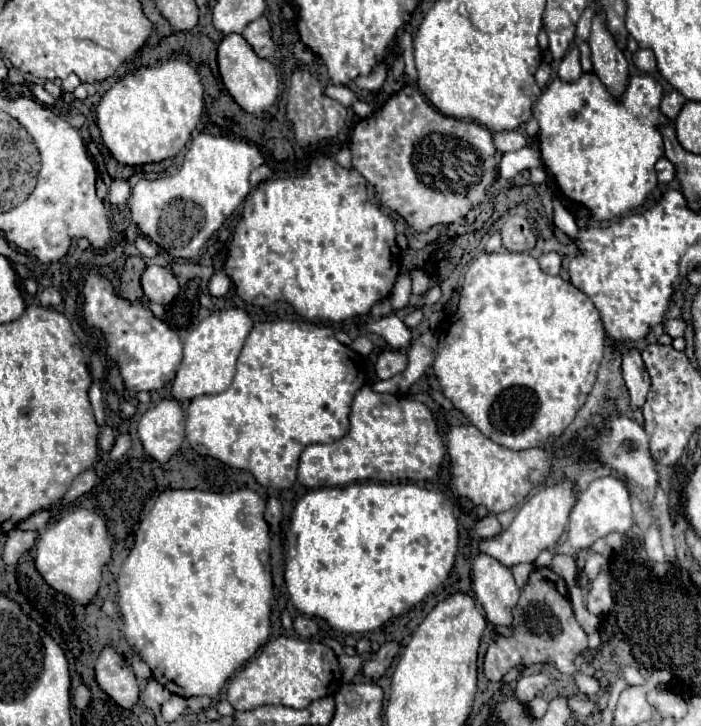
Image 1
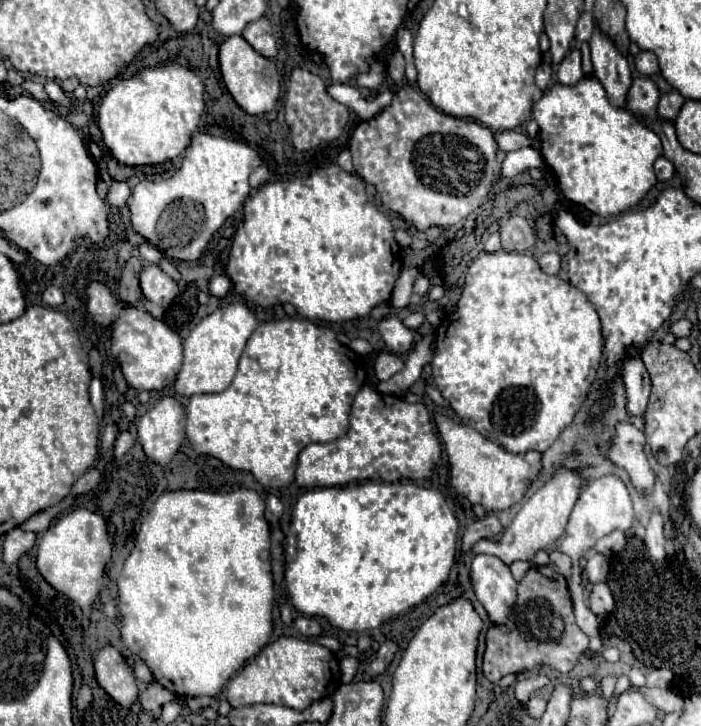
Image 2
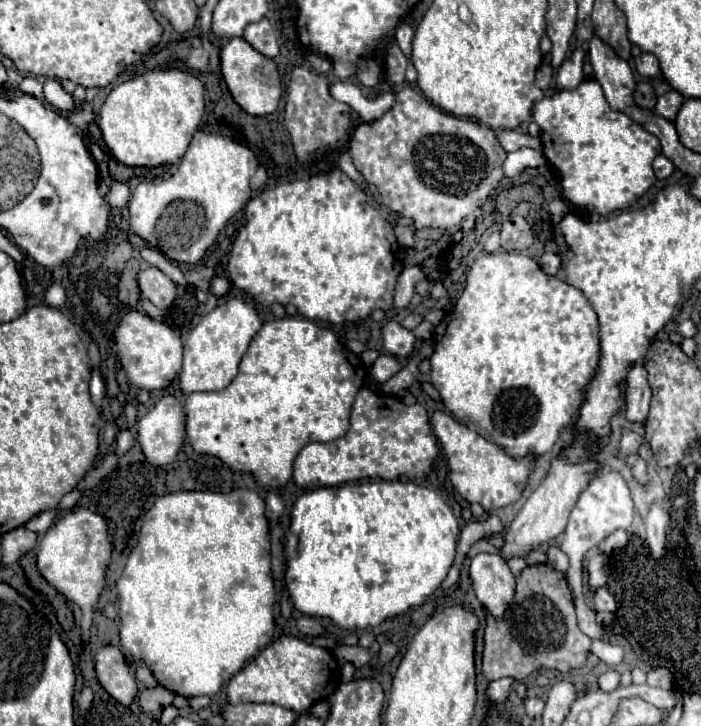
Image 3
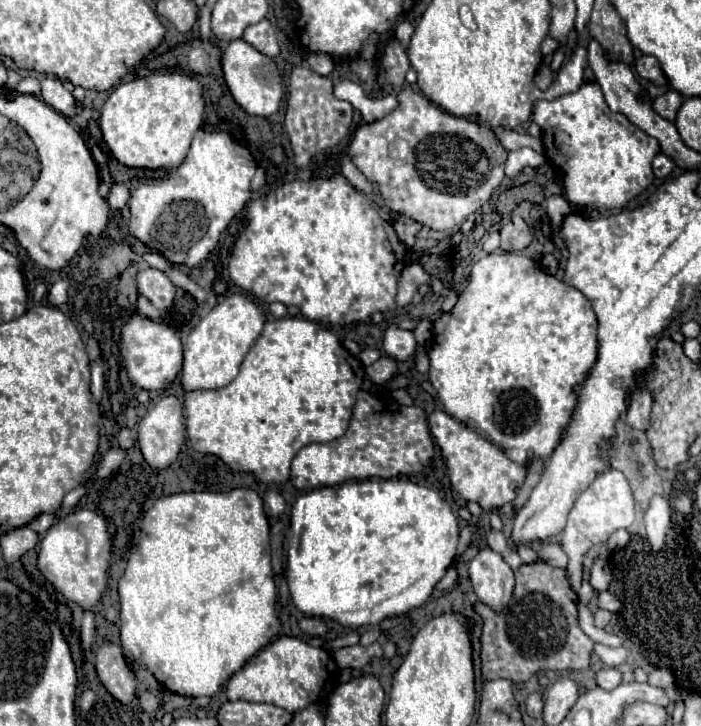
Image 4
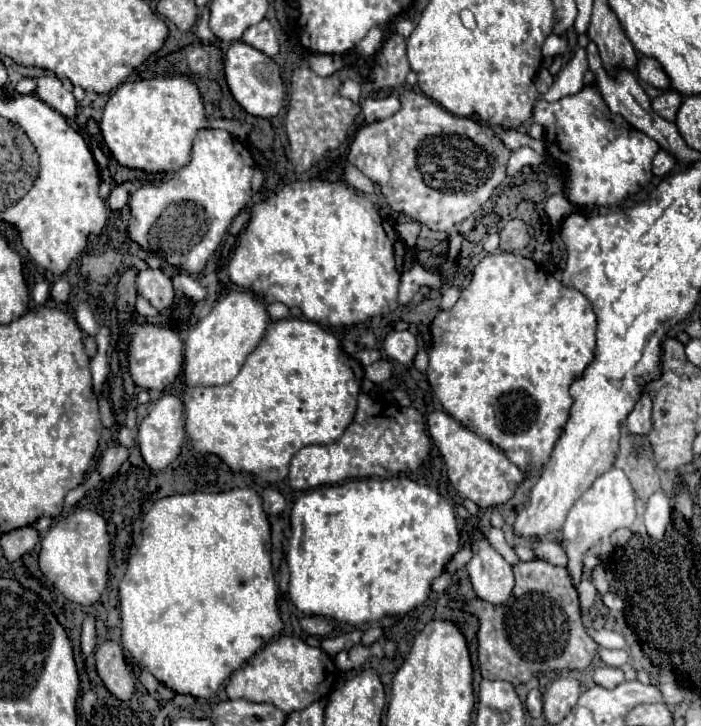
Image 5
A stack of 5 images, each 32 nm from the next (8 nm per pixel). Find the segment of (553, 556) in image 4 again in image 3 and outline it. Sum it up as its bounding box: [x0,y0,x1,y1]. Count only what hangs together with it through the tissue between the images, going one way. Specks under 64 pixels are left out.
[546,546,568,574]

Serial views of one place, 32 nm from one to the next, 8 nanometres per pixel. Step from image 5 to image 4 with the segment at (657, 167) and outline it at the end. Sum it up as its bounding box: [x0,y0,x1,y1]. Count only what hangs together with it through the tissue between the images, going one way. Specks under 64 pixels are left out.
[652,152,674,178]

